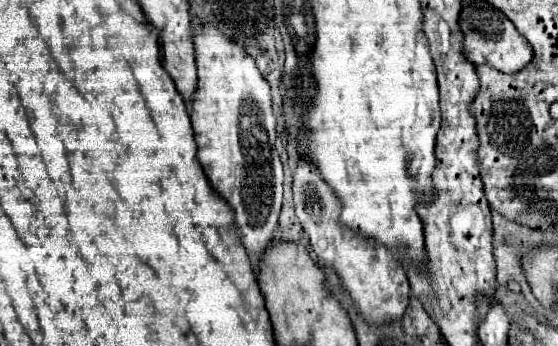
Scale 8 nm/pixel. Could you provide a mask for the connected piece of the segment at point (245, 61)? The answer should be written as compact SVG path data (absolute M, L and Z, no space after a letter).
M202 24L194 30L196 46L196 66L198 66L198 90L190 106L190 118L194 128L194 138L198 144L198 160L204 174L214 188L234 210L234 226L238 238L246 248L252 266L258 268L264 252L274 240L278 228L278 216L282 208L282 162L276 152L276 118L270 104L270 86L258 72L254 58L244 52L242 46L230 42L222 32L210 24Z

